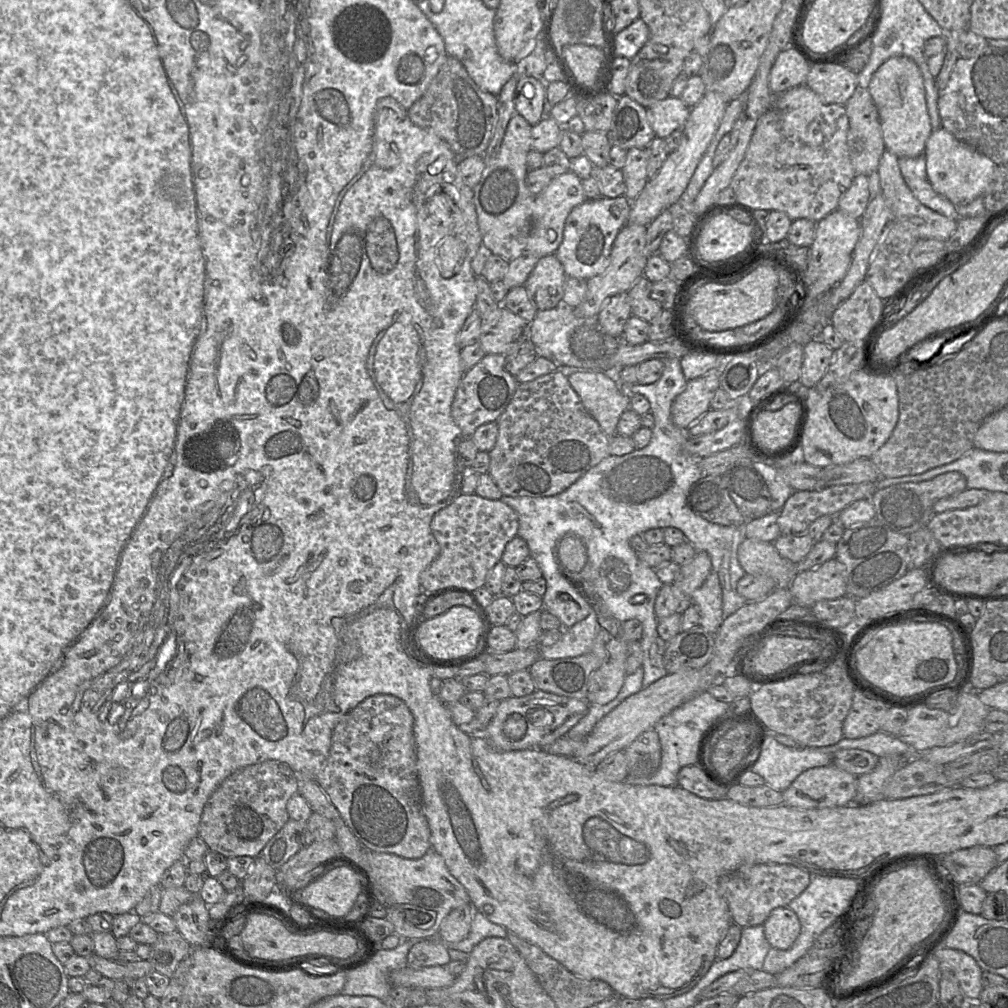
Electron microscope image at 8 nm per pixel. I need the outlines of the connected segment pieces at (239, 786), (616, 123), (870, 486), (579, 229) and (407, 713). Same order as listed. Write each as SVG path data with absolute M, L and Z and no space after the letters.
M267 760L245 767L229 776L211 795L201 815L198 835L209 851L226 858L256 858L290 819L287 803L300 787L301 776L285 763Z
M625 94L618 97L607 137L612 146L627 151L646 148L656 137L648 121L647 108Z
M873 482L828 486L815 491L793 491L782 509L778 512L777 523L780 535L805 533L809 525L824 515L838 515L844 508L857 500L871 500L877 491Z
M624 195L616 198L600 197L595 200L586 199L572 209L565 221L562 242L555 253L567 277L588 280L606 269L610 262L612 244L628 222L631 202Z
M381 694L365 699L336 724L328 756L315 777L366 849L407 859L419 859L431 850L431 828L420 800L413 725L411 711L398 697Z

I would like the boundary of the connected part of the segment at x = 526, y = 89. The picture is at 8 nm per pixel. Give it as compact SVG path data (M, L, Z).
M532 76L518 77L515 90L515 113L534 126L542 119L548 81Z

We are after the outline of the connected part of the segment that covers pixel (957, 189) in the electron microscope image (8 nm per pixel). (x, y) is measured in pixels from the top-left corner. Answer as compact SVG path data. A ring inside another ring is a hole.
M944 127L933 130L929 136L923 155L926 171L934 190L953 204L967 204L986 191L997 164L973 147L957 139Z

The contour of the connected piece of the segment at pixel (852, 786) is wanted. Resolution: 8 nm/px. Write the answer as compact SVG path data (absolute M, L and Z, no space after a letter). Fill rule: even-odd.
M835 765L802 772L782 792L783 804L801 809L846 806L854 802L857 777Z

